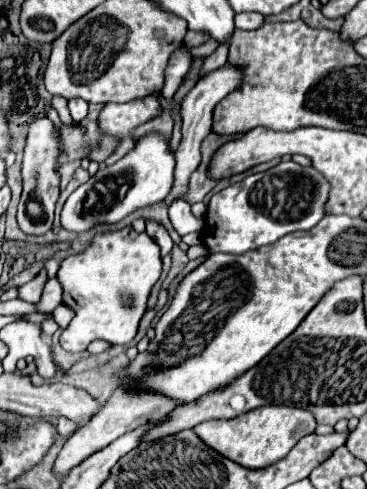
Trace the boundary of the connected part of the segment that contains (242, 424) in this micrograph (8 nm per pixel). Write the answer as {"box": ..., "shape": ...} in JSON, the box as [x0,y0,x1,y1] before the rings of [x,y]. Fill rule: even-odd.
{"box":[194,406,316,470],"shape":[[[264,406],[232,420],[202,422],[194,428],[194,432],[198,434],[200,440],[206,442],[206,446],[226,456],[228,460],[246,466],[250,470],[262,470],[282,460],[292,450],[292,446],[306,434],[312,434],[314,428],[316,428],[314,416],[308,410],[300,410],[292,406]]]}

